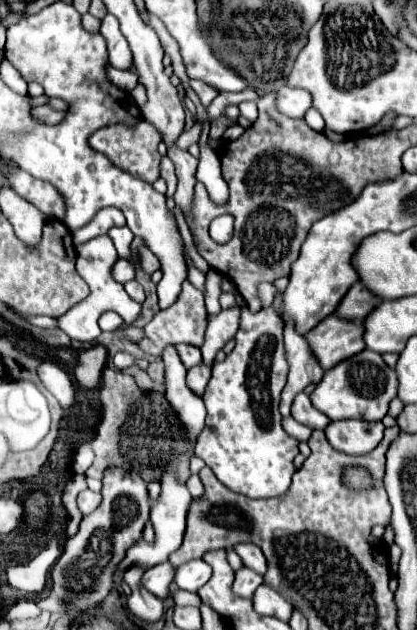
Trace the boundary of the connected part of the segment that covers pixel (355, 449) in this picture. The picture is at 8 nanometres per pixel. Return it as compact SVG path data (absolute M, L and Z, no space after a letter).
M335 420L325 428L329 444L351 456L361 456L373 450L383 438L385 426L381 422L367 420Z

